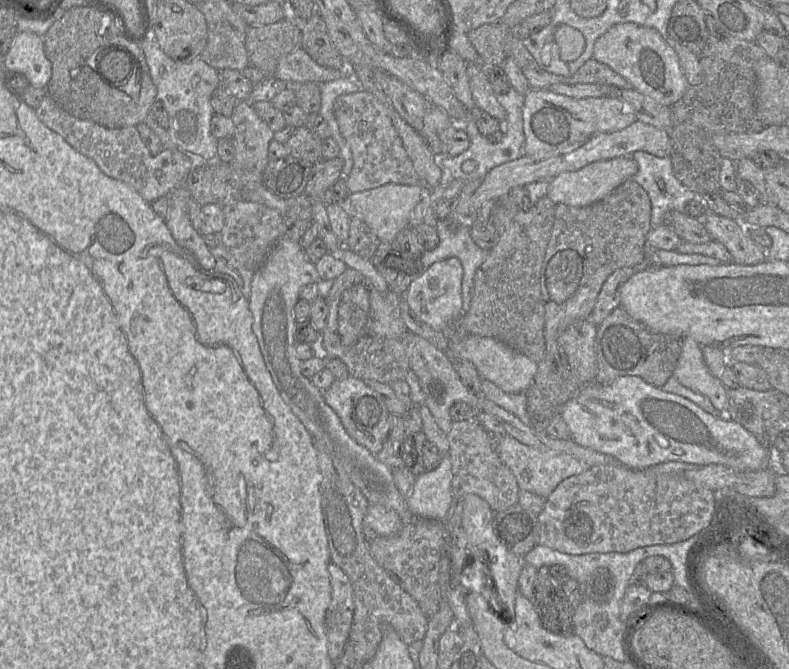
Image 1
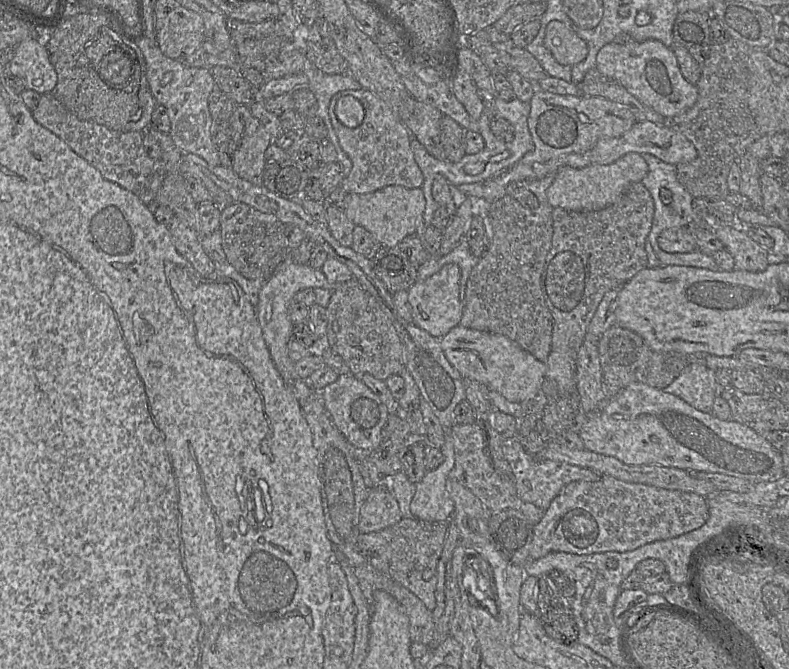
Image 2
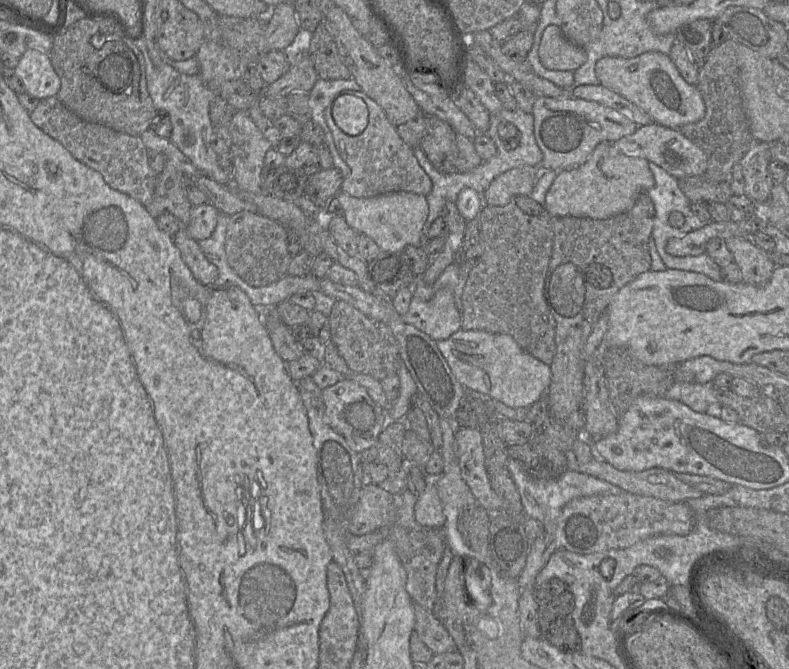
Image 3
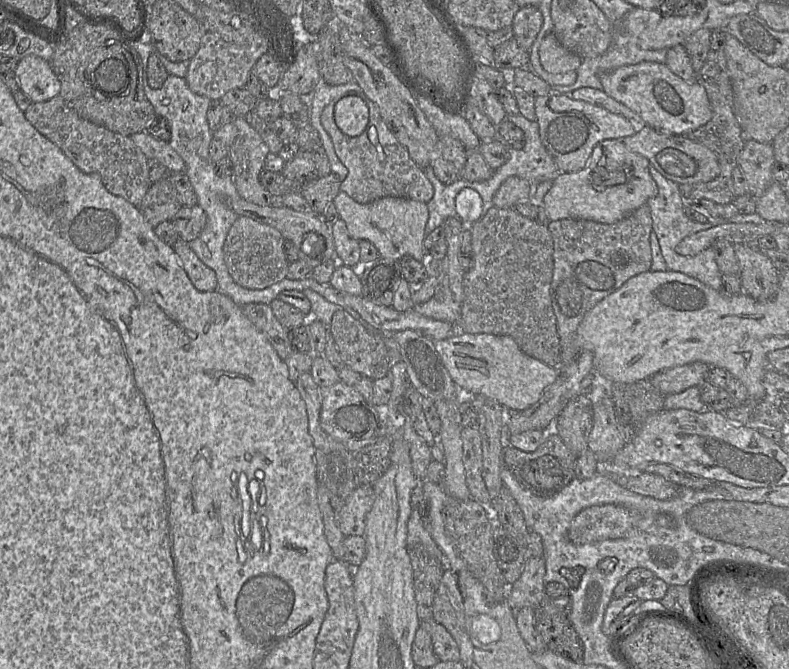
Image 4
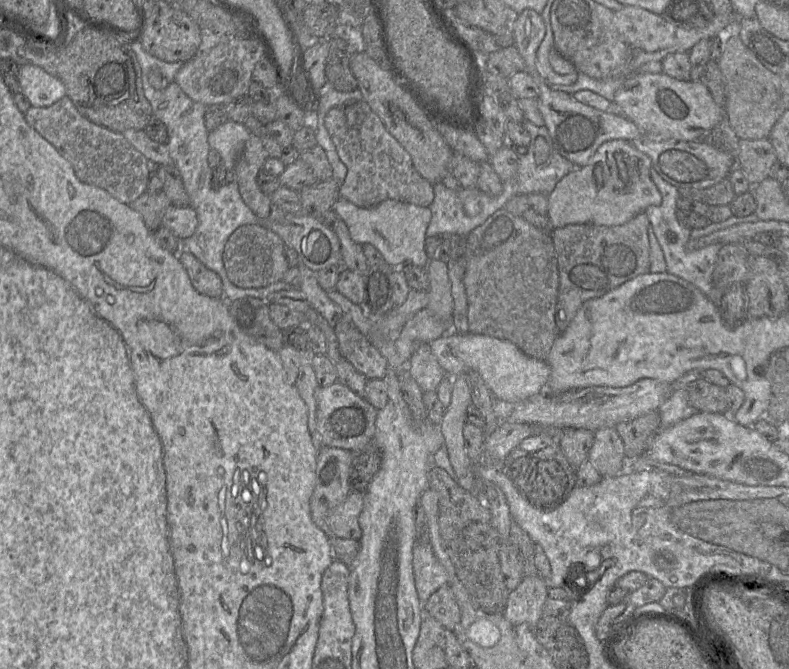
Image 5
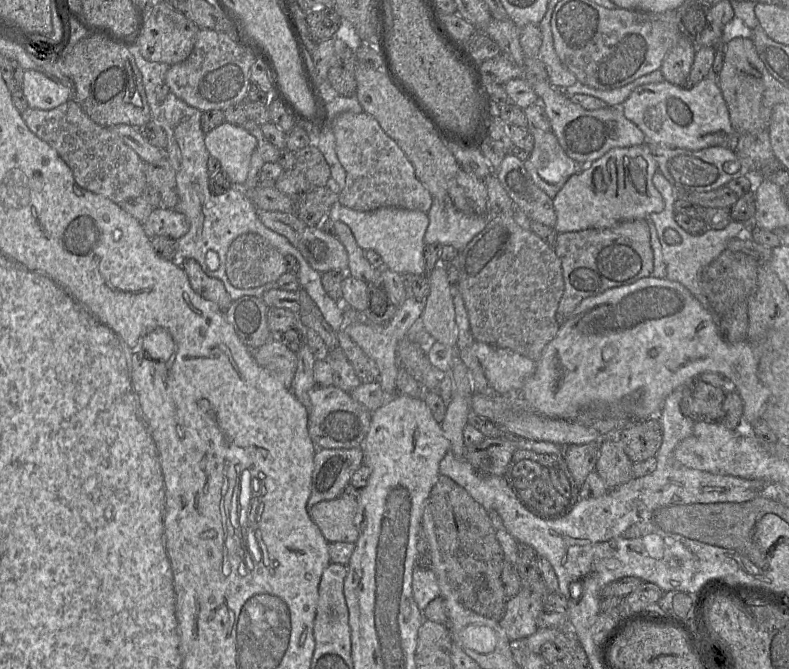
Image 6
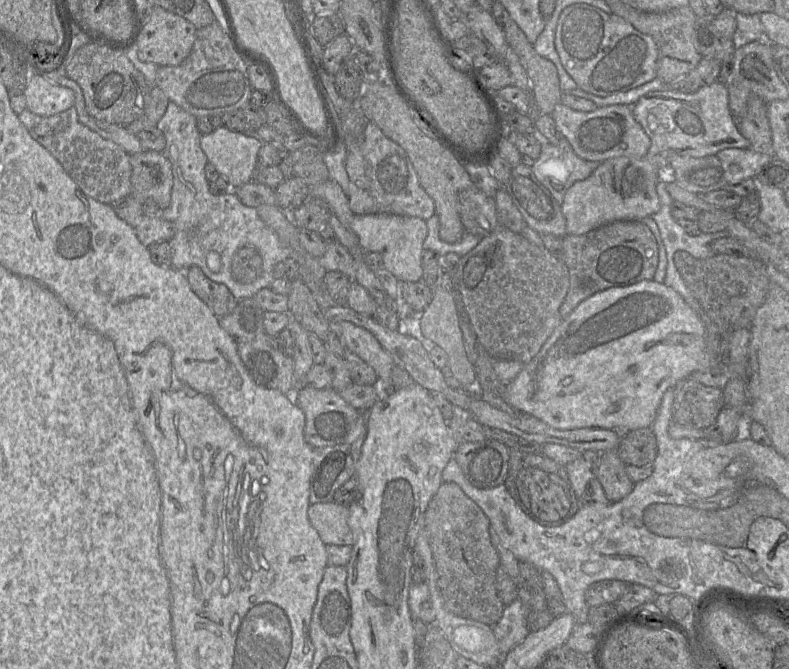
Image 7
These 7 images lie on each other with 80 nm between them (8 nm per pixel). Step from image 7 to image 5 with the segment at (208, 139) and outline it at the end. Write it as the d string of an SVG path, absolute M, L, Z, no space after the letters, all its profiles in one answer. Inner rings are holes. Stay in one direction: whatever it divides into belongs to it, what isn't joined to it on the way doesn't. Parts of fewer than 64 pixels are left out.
M227 120L208 133L208 143L211 149L219 152L224 166L234 169L250 134L243 123Z

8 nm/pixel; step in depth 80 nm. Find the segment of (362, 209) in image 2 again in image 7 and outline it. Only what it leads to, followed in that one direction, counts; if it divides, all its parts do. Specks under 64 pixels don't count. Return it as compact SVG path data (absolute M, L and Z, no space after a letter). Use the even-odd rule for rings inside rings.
M384 213L354 215L348 228L356 235L364 253L379 253L383 259L383 267L399 281L417 282L422 280L423 243L427 236L425 220Z

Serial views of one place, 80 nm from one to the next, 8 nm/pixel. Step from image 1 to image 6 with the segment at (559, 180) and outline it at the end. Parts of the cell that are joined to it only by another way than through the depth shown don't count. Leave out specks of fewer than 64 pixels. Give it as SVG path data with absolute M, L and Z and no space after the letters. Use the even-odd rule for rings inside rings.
M648 145L612 148L592 163L582 165L583 170L570 176L553 198L557 216L554 230L557 233L608 228L623 221L642 219L648 217L651 213L663 211L664 200L653 184L653 176L658 171L658 164Z

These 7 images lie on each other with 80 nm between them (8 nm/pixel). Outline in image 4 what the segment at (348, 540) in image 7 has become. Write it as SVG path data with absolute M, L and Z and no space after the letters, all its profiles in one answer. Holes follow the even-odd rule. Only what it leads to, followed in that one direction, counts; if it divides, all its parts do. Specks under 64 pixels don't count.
M372 485L357 486L339 512L339 526L345 537L362 536L365 518L375 500Z

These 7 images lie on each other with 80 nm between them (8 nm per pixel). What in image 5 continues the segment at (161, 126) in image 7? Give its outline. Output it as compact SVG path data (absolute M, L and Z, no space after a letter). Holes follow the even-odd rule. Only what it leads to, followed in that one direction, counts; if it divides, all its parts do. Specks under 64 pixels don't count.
M173 81L163 90L156 90L153 86L143 84L143 92L152 106L153 117L162 121L168 132L167 147L178 169L184 188L190 200L190 207L196 212L198 225L195 232L186 239L180 240L180 252L189 252L194 255L206 268L214 271L221 279L223 285L223 299L228 303L245 297L252 297L267 301L269 297L281 290L297 290L279 281L262 288L243 289L229 281L223 263L223 251L230 235L240 226L259 224L260 219L244 203L236 181L233 181L219 189L212 186L212 171L208 164L210 146L204 115L205 105L193 101L188 97L179 85Z

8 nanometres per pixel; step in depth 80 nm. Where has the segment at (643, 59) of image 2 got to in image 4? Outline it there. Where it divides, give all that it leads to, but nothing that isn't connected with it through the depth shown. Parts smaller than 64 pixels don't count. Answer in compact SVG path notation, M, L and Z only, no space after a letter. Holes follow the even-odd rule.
M641 62L601 74L603 91L635 112L641 124L658 132L687 135L707 124L712 109L705 88L698 82L685 82L665 65Z

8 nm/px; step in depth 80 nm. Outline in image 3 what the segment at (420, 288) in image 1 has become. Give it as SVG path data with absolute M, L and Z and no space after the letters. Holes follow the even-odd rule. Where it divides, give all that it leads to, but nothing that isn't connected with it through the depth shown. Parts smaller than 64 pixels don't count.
M450 288L436 290L429 300L423 300L413 295L408 312L400 315L402 321L413 325L417 329L429 335L435 341L448 339L461 329L461 312L455 305L454 292Z

